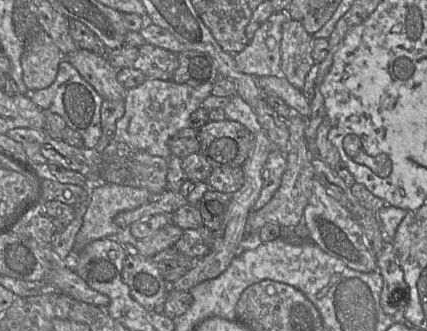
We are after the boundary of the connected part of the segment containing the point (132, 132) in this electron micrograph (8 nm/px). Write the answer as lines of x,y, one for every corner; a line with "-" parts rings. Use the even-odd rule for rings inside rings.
146,78
142,84
126,90
124,114
117,120
113,139
143,150
151,155
168,158
169,139
180,130
190,127
190,116
211,94
214,82
198,86
178,84
172,80

